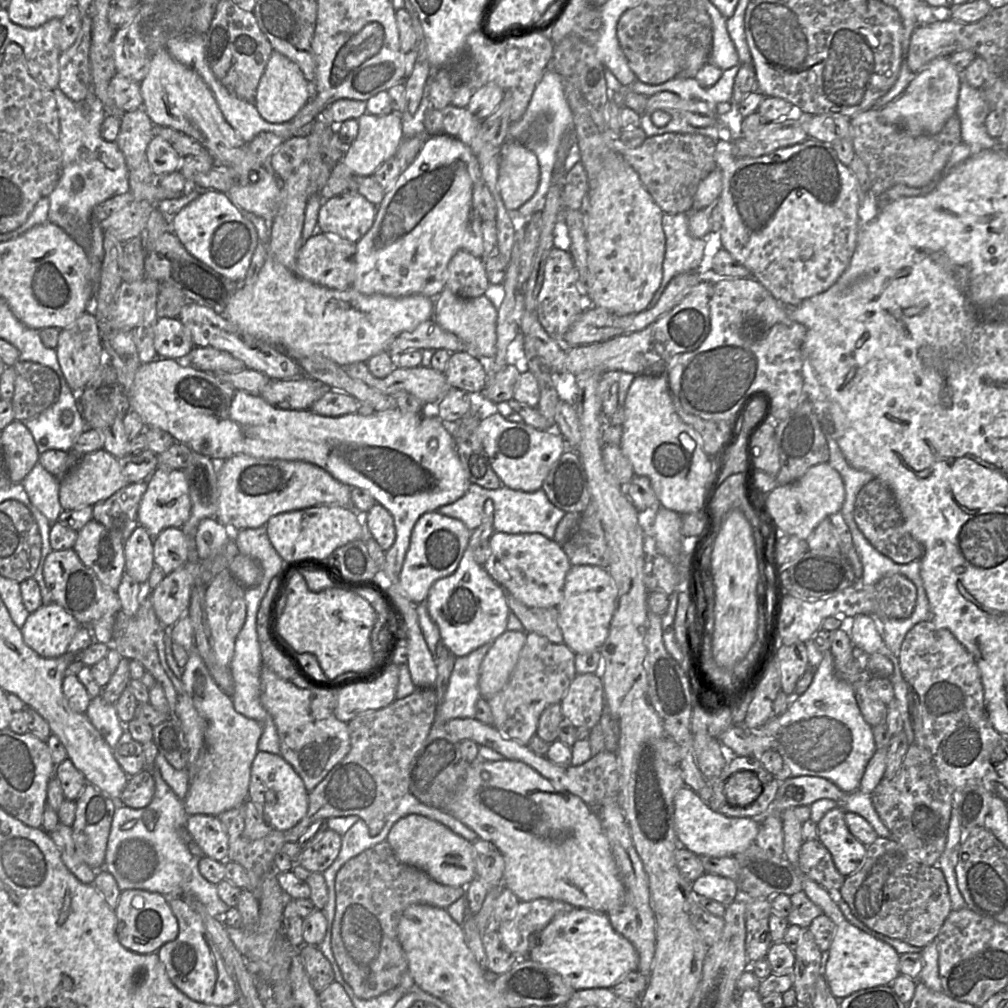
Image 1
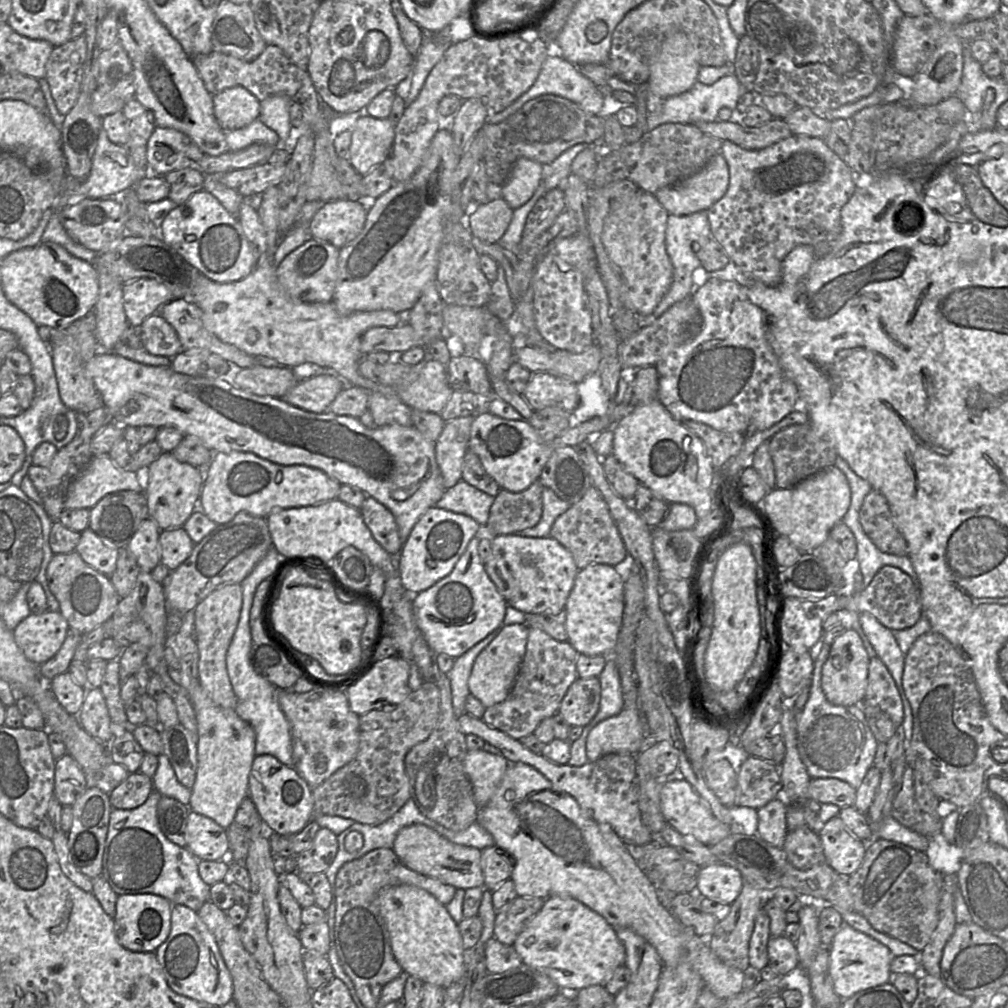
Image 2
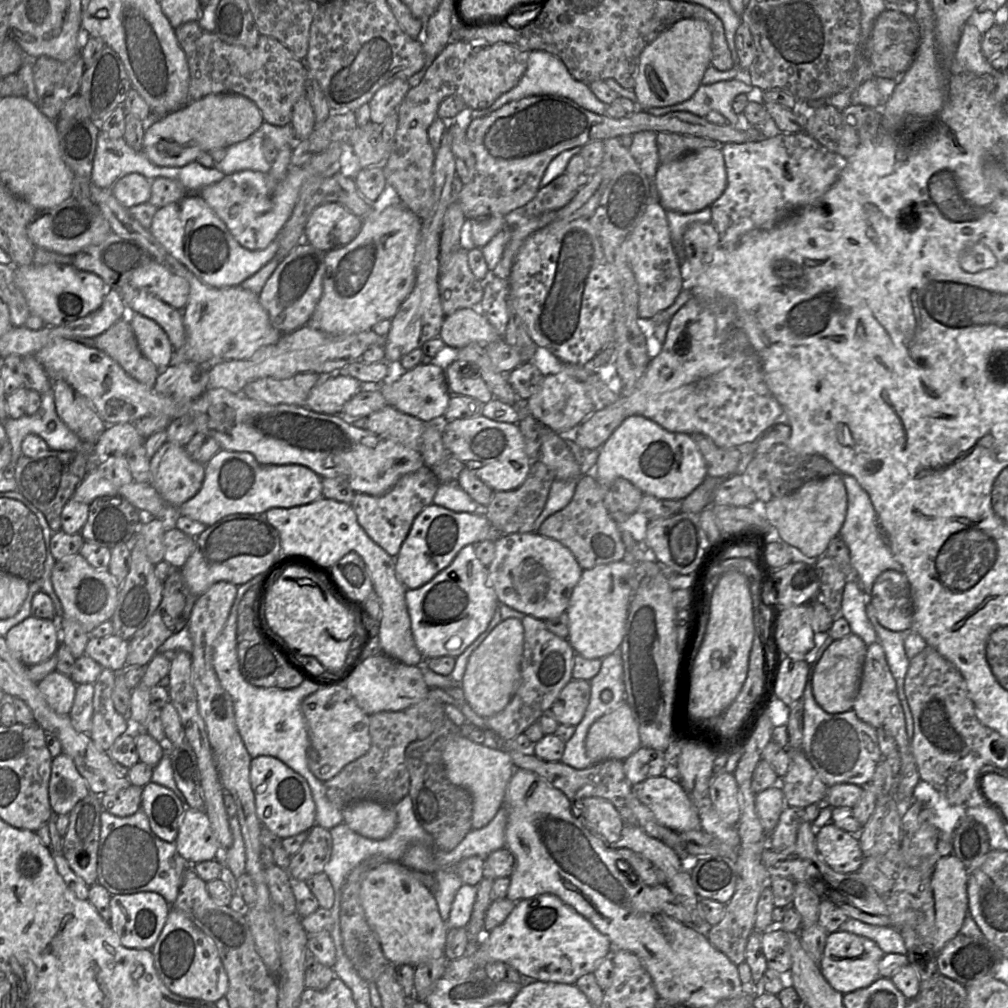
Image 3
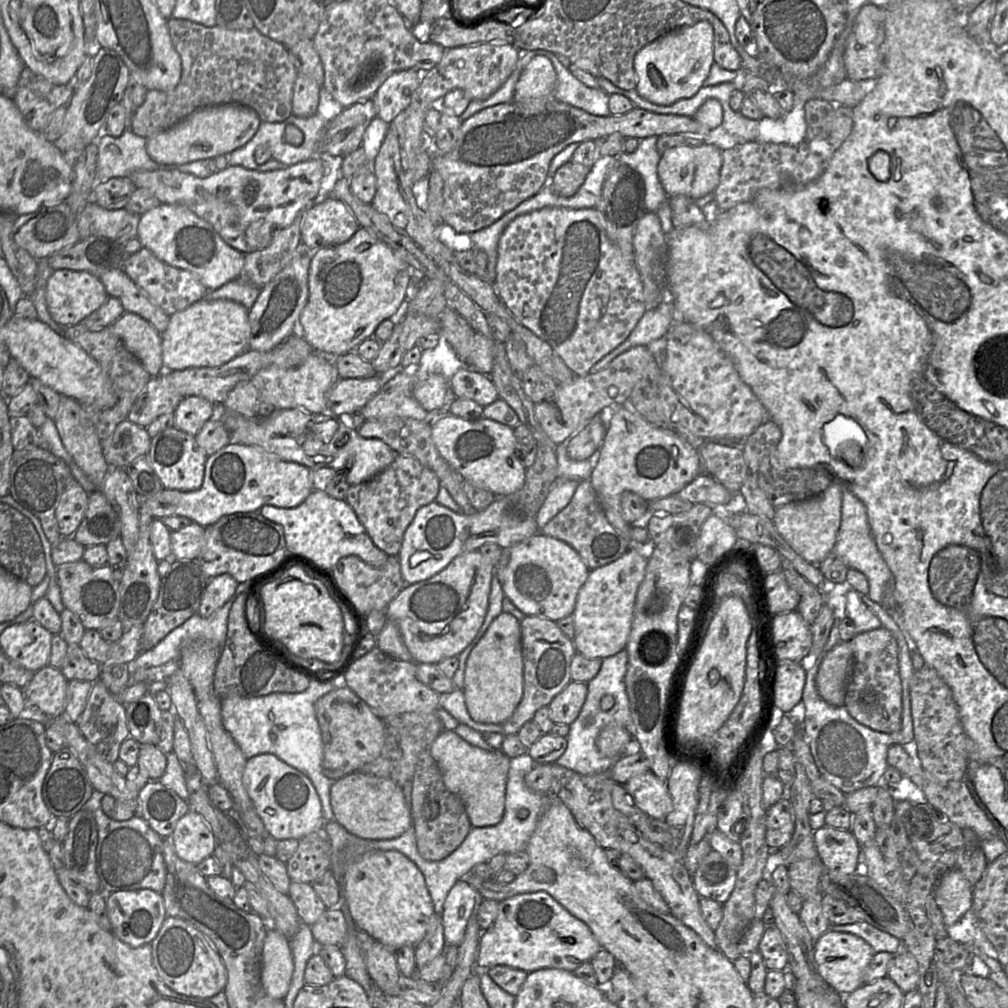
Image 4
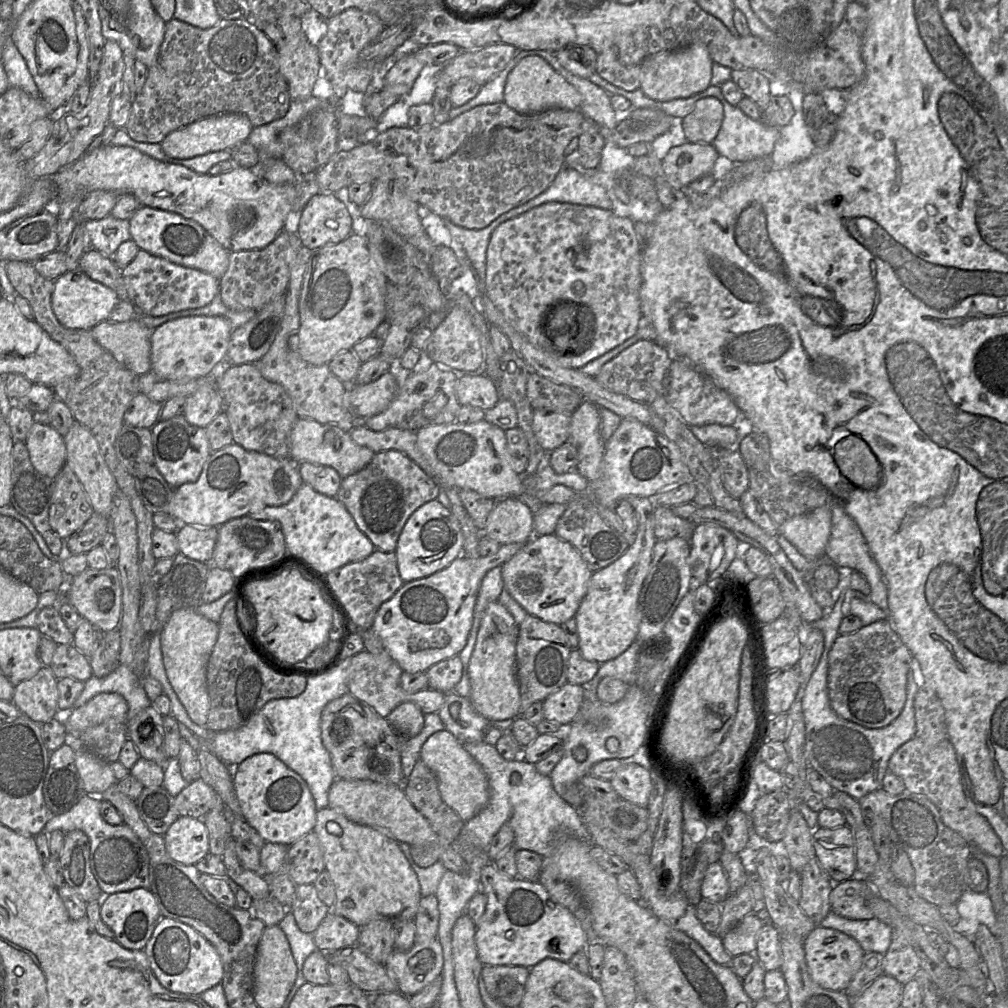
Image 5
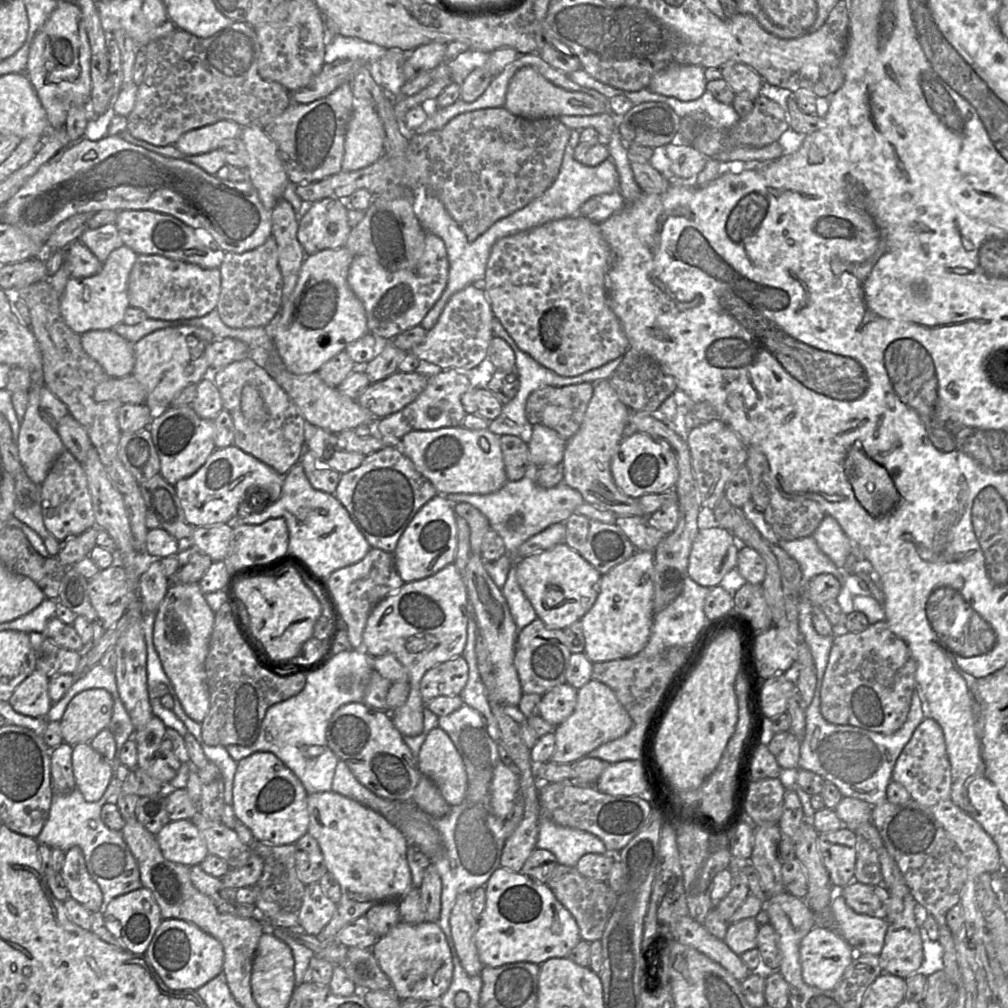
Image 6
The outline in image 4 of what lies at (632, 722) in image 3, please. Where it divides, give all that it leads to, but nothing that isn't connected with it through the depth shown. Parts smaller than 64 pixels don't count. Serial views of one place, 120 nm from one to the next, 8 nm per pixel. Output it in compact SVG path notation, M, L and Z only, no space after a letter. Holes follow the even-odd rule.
M608 725L596 739L598 751L605 757L618 758L623 754L642 753L637 741L622 726Z

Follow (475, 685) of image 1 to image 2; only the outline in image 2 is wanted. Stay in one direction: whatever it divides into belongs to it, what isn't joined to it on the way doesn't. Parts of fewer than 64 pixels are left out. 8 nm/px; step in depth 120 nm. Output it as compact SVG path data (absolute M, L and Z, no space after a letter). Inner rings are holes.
M497 628L466 653L456 658L452 669L447 673L451 685L452 706L457 718L466 713L465 701L467 696L470 695L468 679L471 675L475 660L481 651L498 635L502 628Z

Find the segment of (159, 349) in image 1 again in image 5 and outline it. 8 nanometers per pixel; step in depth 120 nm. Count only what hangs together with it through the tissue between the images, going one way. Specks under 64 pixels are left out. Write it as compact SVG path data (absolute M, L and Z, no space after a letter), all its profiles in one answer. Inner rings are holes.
M139 319L112 323L104 321L91 330L93 338L136 375L151 371L151 333Z

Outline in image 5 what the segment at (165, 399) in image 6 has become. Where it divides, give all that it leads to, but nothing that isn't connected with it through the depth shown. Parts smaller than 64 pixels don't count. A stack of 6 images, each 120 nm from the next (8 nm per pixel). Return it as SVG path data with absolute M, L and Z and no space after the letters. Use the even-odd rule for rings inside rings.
M191 316L168 321L151 333L151 371L168 380L195 379L230 367L226 361L230 335L234 327L224 317Z

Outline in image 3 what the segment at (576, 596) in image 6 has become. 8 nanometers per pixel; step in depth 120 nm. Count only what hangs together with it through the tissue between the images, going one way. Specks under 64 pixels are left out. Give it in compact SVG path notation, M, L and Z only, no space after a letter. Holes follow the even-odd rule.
M537 532L502 535L494 545L494 559L487 569L500 604L539 620L566 613L573 589L583 572L568 548Z

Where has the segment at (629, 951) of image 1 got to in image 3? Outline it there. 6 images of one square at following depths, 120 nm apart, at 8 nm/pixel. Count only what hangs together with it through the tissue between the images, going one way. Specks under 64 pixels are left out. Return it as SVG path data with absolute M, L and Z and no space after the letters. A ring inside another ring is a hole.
M542 894L534 898L517 902L507 919L489 933L485 933L479 941L475 953L462 956L457 960L448 960L442 978L466 978L479 968L491 962L503 962L516 969L524 980L536 980L561 984L574 984L585 974L594 973L598 963L610 957L614 947L610 940L599 932L587 919L566 905L557 896Z

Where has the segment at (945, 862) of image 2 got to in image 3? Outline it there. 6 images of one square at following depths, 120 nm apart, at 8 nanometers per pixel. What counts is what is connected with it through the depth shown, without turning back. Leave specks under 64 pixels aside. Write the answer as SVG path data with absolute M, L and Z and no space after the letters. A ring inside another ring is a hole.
M949 805L934 812L932 824L938 830L937 853L940 858L952 854L953 833L959 821L966 816L966 808L963 805Z

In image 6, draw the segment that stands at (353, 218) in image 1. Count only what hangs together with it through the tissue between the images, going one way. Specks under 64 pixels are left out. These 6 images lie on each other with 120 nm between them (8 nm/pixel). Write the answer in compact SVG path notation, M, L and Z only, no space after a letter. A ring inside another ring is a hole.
M323 199L309 205L309 209L299 220L297 238L307 255L326 249L344 247L352 227L348 222L349 207L341 199Z

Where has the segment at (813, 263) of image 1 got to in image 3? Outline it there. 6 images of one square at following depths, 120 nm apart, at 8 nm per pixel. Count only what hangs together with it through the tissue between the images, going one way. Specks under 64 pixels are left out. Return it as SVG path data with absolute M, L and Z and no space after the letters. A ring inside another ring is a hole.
M805 132L780 133L756 142L726 143L720 145L727 173L727 185L711 208L711 223L720 237L720 246L733 249L739 239L755 229L769 230L796 209L817 203L838 180L843 162Z

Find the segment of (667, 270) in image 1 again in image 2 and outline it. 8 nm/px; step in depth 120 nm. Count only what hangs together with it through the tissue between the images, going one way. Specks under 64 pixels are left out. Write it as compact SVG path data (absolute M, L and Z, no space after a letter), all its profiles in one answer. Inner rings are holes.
M707 211L697 212L686 216L669 214L665 232L666 251L673 266L672 283L652 313L653 318L658 318L673 304L685 299L692 294L692 273L700 266L697 254L692 250L692 244L698 242L703 246L709 239L713 238Z

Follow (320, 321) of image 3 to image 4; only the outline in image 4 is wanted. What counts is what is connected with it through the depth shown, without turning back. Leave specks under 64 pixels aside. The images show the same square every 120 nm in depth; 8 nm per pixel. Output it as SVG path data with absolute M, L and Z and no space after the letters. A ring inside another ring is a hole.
M359 227L347 242L320 248L311 254L308 287L308 302L299 318L300 333L319 354L339 357L355 351L361 342L373 337L375 329L382 321L397 317L403 312L411 293L412 270L371 231Z

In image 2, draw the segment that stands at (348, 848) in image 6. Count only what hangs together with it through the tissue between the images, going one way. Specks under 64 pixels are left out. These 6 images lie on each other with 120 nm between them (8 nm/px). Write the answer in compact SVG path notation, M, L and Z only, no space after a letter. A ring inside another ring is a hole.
M411 885L388 886L378 894L392 953L403 972L423 983L448 988L465 975L464 948L458 924L446 906L427 891Z

